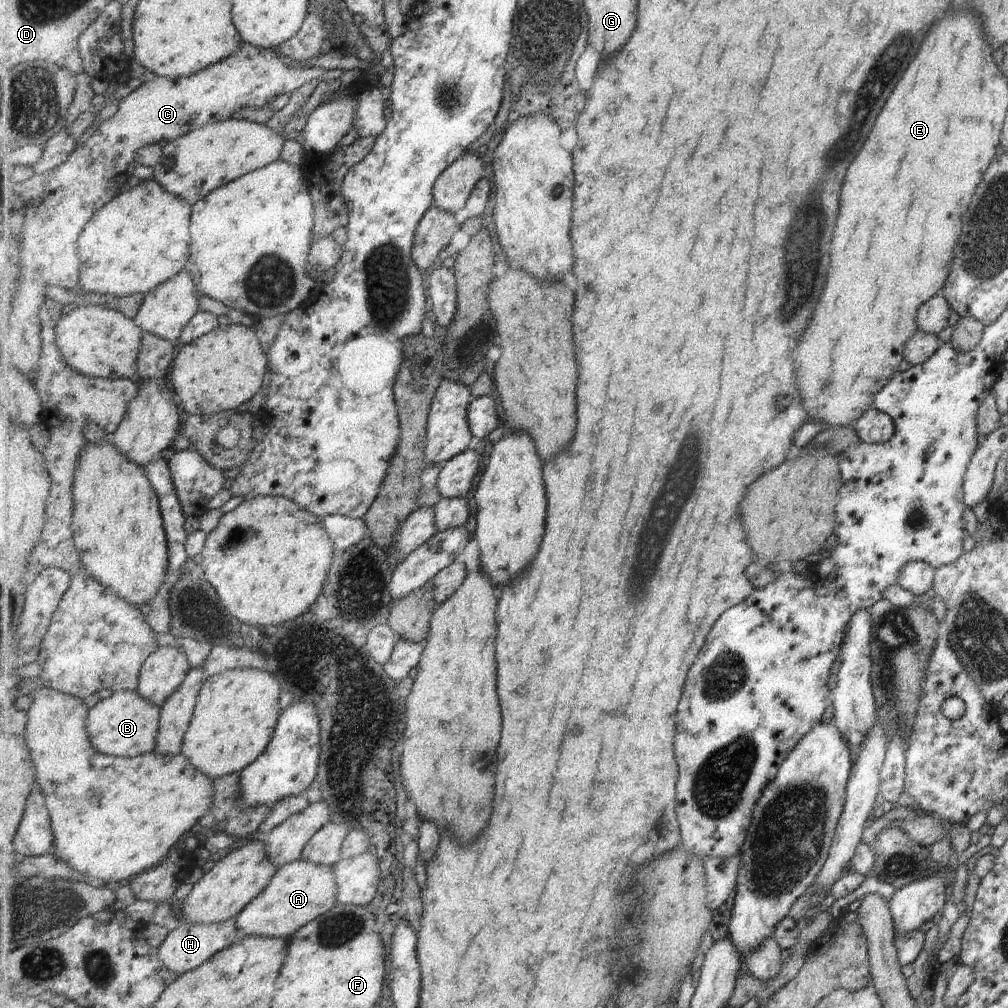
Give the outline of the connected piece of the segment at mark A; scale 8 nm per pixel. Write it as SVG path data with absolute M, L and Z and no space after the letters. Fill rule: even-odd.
M303 859L282 866L267 888L249 906L236 917L236 924L241 933L249 936L285 937L291 938L300 928L327 914L338 902L338 880L331 865L318 865Z

